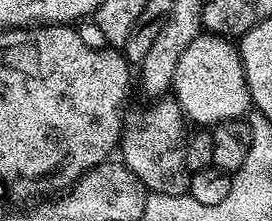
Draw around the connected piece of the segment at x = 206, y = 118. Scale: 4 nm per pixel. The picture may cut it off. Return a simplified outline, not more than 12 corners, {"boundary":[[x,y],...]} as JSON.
{"boundary":[[201,32],[177,60],[173,98],[214,128],[253,103],[238,45]]}

